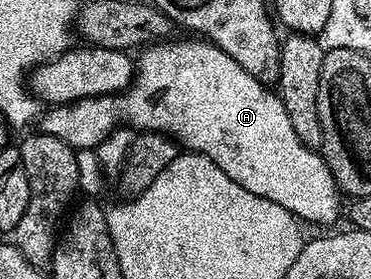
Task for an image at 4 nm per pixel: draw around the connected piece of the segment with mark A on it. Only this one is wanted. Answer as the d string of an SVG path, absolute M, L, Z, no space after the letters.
M171 39L166 43L156 43L146 46L138 54L133 84L128 89L124 89L122 93L114 93L112 97L87 97L83 101L73 101L70 105L56 105L48 108L38 118L38 128L42 132L61 139L76 151L91 148L91 150L94 150L96 147L102 145L106 137L112 136L118 130L115 128L122 121L127 125L132 125L135 131L163 133L165 136L170 137L172 141L182 146L184 150L198 153L200 158L212 161L215 168L220 169L223 172L223 176L229 178L233 185L238 185L242 192L252 193L256 199L261 201L277 203L280 209L284 209L287 214L298 219L300 222L312 221L315 225L333 224L339 217L339 197L341 198L339 185L333 179L333 175L329 171L326 161L323 160L322 152L305 147L305 143L301 143L301 139L297 139L297 131L293 131L293 123L289 123L289 111L285 111L285 103L279 98L278 92L274 88L261 84L257 79L253 79L253 75L249 75L249 71L245 71L245 67L241 67L241 63L236 63L234 59L229 59L229 55L225 55L225 51L221 51L216 45L212 45L210 41L206 39L191 39L195 41L175 40Z

